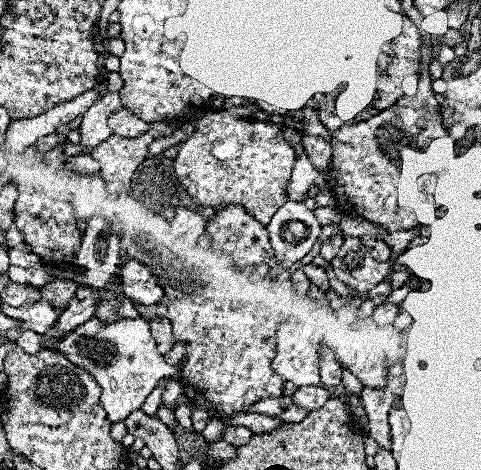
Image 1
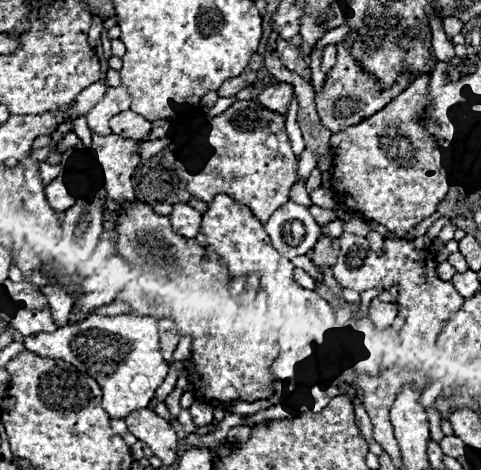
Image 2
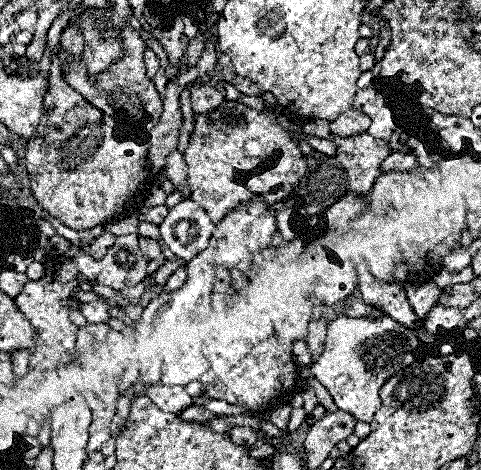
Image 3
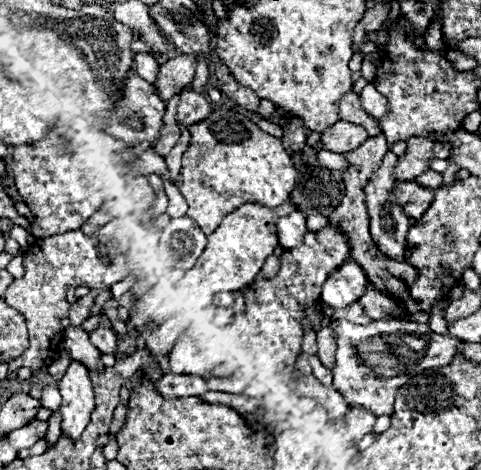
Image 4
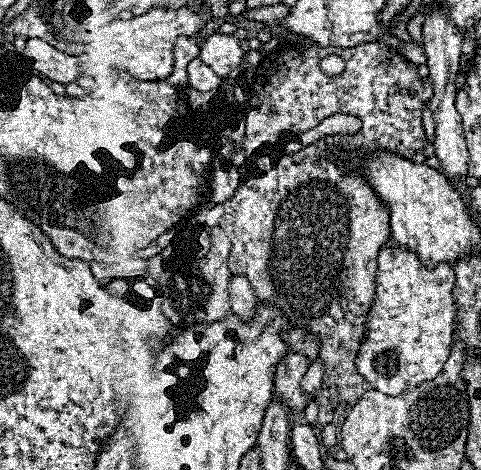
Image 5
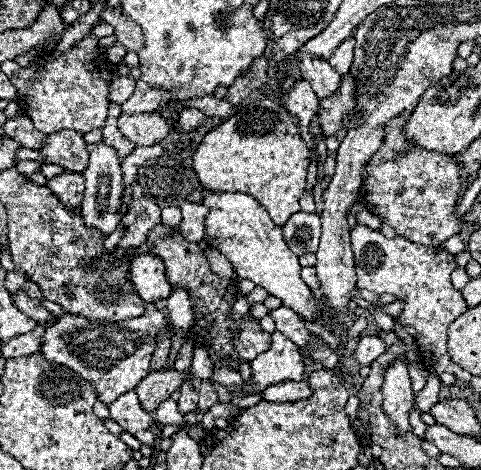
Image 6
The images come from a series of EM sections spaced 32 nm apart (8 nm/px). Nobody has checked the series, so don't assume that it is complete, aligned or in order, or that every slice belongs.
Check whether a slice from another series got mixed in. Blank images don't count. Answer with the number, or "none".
5

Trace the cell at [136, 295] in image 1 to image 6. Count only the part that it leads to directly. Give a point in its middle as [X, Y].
[147, 272]

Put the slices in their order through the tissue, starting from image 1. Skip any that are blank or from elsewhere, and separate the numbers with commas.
1, 3, 2, 4, 6

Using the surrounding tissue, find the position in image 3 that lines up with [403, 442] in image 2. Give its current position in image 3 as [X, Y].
[78, 443]

